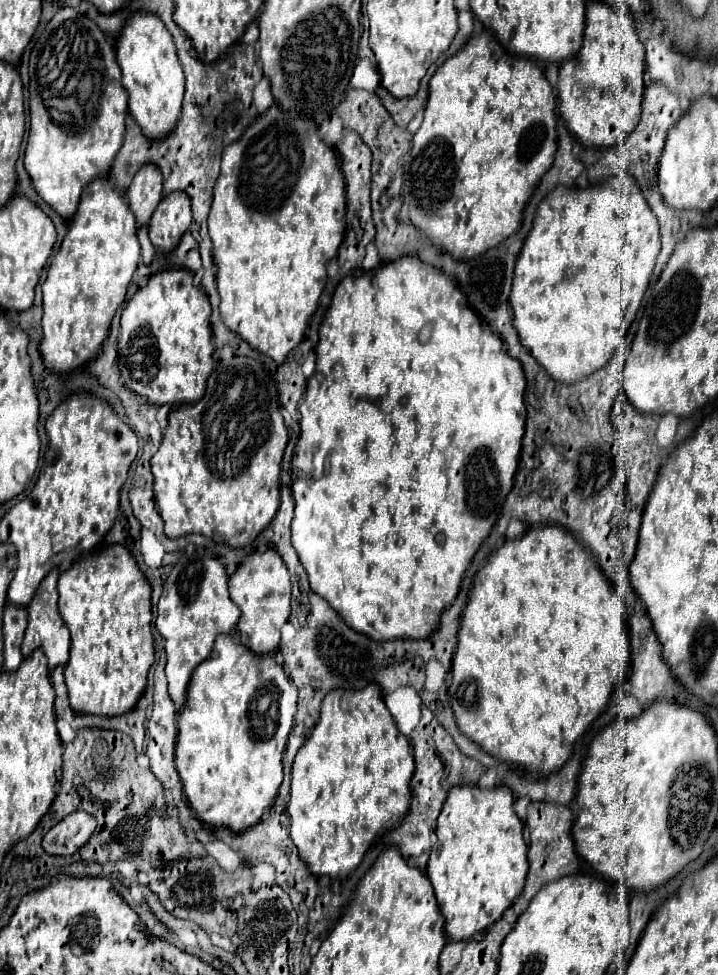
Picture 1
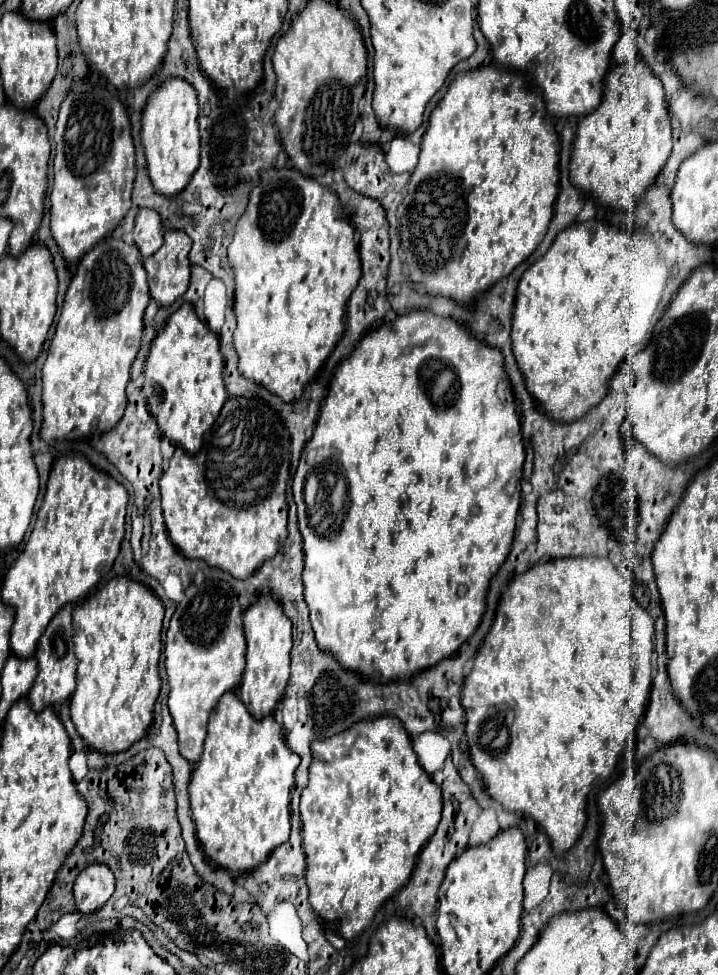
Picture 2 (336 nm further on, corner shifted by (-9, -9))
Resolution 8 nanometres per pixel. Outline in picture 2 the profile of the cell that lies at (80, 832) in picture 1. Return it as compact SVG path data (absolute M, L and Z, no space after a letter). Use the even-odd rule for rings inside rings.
M92 864L84 868L74 882L76 910L80 914L100 910L110 900L112 894L114 894L114 876L110 868L102 864Z

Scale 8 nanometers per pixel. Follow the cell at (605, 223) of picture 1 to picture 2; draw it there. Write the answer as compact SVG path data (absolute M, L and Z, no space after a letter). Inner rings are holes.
M598 220L574 222L562 230L550 250L522 274L512 318L512 354L528 392L544 408L546 416L554 422L574 422L606 396L608 382L620 362L648 342L666 280L666 264L650 234L634 232L628 236Z

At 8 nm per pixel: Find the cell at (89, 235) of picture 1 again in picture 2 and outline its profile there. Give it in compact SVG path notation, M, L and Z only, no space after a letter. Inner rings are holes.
M106 238L78 262L42 368L42 440L54 444L88 438L118 424L126 410L126 384L140 348L148 302L148 278L134 244Z

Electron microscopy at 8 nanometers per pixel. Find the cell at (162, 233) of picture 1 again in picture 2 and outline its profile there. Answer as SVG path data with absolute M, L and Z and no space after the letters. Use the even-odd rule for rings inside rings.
M180 230L164 232L162 248L144 260L148 272L150 296L158 306L170 306L180 298L190 284L190 252L192 240Z

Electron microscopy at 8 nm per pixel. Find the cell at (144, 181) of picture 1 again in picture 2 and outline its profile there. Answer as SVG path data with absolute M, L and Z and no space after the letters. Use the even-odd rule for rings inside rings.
M140 210L136 216L136 226L134 226L134 244L140 250L142 260L150 258L160 246L162 246L162 220L158 216L158 212L154 210Z

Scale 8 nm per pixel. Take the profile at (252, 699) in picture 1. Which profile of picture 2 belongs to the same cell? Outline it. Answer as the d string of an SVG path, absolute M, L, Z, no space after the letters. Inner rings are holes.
M226 692L208 720L208 734L204 740L204 752L194 768L190 780L190 806L192 820L196 824L196 838L216 866L228 872L248 872L266 862L274 848L284 844L290 836L290 790L294 788L294 770L298 768L298 756L286 748L282 726L274 716L256 720L236 692Z

